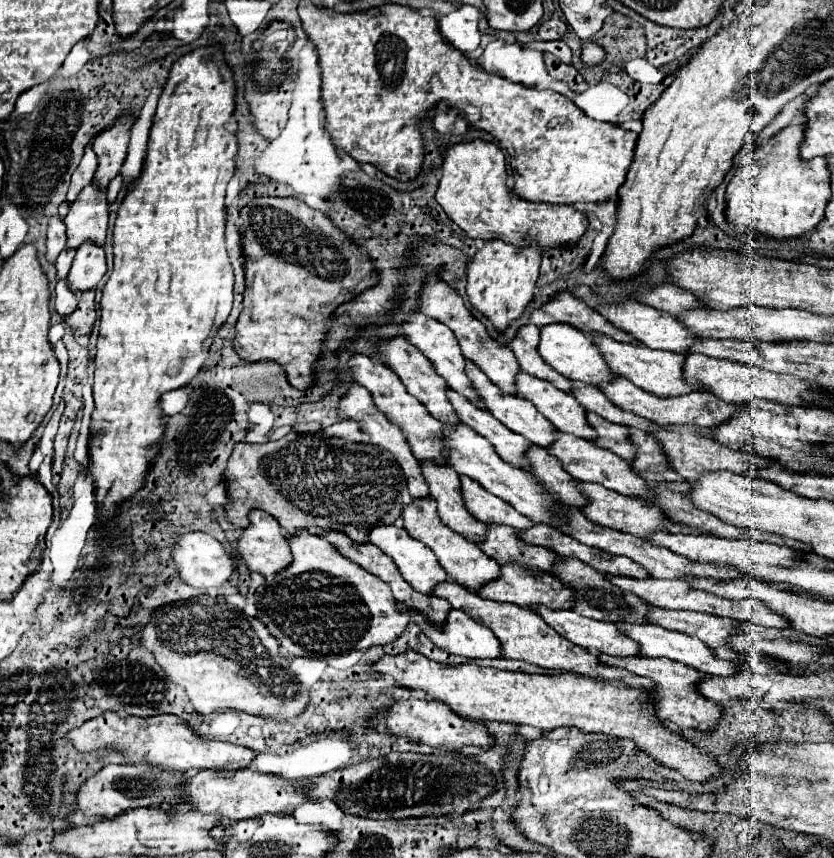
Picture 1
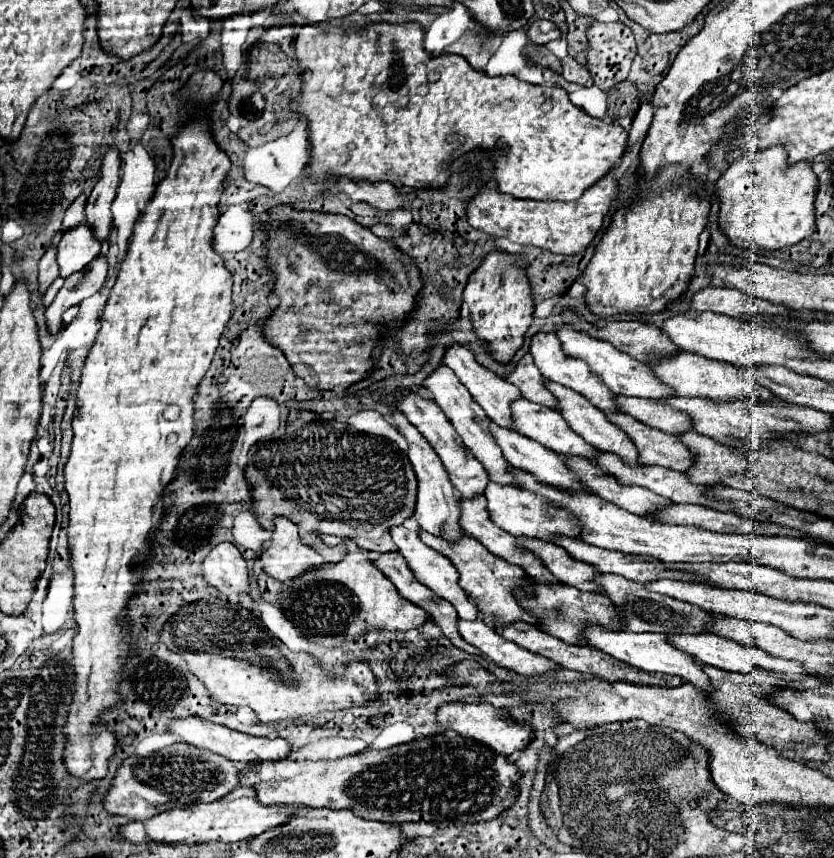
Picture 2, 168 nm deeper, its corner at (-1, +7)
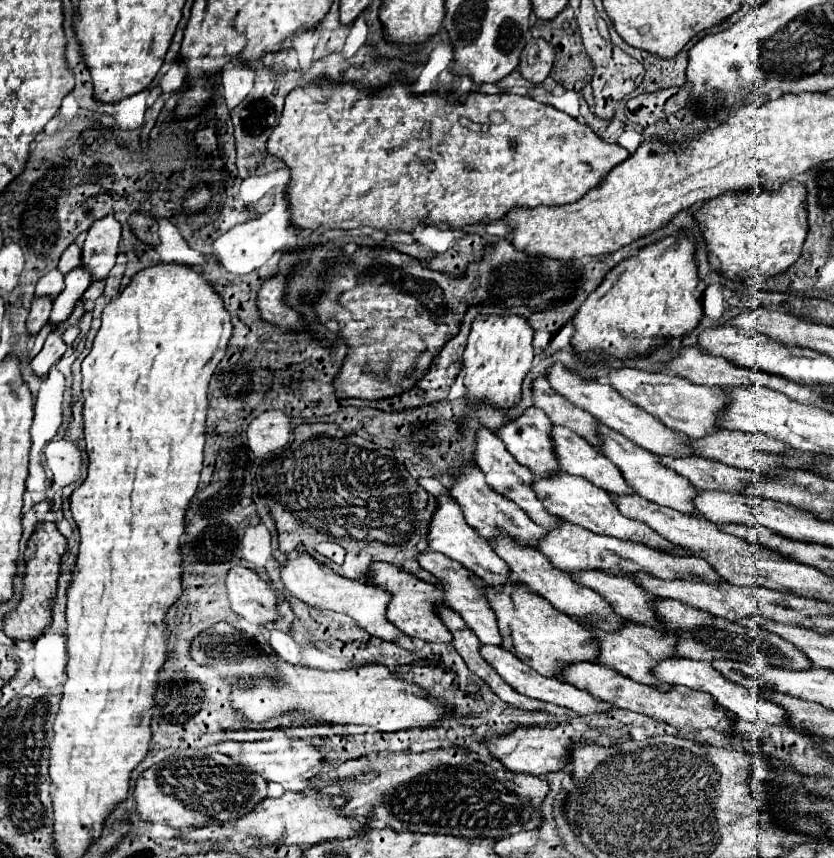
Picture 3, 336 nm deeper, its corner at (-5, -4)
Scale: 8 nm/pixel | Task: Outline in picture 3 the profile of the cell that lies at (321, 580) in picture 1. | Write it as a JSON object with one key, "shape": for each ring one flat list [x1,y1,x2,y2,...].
{"shape":[[375,563,373,567,373,585,381,585,383,589,393,593,393,599,387,607,387,615,389,621,393,621,393,625,403,631,405,635,413,637,413,639,421,639,425,643,451,643,453,635,451,631,445,627,445,623,439,617,439,607,445,607,445,599,443,599,443,591,433,587,431,583,425,583,421,579,417,579,415,575,403,571,397,565,389,565,389,563]]}

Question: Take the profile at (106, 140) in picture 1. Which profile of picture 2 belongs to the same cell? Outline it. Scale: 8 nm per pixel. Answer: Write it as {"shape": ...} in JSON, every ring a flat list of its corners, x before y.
{"shape":[[109,146,103,156,101,178,91,190,85,206,85,218,93,226,95,236,99,240,105,240,109,236,111,202,119,184,119,168,121,168,121,152,115,146]]}

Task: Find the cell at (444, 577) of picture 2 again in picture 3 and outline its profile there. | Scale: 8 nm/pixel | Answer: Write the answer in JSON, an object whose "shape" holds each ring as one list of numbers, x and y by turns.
{"shape":[[435,551,419,555,419,565,425,571,433,573,437,579,441,579,441,583,437,587,443,589,445,603,465,619,465,623,469,625,469,629,473,629,473,633,479,637,479,641,485,643,485,645,499,645,501,647,503,639,501,639,501,633,499,633,499,627,497,627,497,617,495,617,495,613,493,613,493,609,487,601,485,591,473,583,471,573,465,567,461,567,461,563,449,559,441,553,435,553]]}

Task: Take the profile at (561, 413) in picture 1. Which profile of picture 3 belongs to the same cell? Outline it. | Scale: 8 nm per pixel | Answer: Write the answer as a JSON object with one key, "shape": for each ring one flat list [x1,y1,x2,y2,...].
{"shape":[[599,425,599,435,603,439,603,445,599,451,609,455,609,459,621,469,625,481,637,491,637,495,649,499,651,503,681,511,683,515,697,515,697,509,693,505,693,499,697,497,697,489,689,483,689,479,677,475,673,469,665,467,657,455,645,451,643,447,637,447,631,439,625,439,621,433,617,433,605,425]]}

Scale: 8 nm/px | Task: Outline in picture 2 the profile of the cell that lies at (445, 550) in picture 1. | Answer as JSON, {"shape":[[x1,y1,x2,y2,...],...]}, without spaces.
{"shape":[[419,530,419,538,429,548,445,554,453,562,453,566,459,572,459,586,467,592,467,596,471,596,475,600,481,620,489,622,489,626,497,628,499,624,511,624,517,620,537,624,537,620,533,620,533,616,527,616,527,612,521,608,521,604,517,604,517,600,513,598,513,590,517,586,521,586,523,578,525,578,525,570,521,566,513,566,513,564,505,562,503,558,497,558,485,546,481,546,473,536,461,536,455,542,447,542,425,530]]}

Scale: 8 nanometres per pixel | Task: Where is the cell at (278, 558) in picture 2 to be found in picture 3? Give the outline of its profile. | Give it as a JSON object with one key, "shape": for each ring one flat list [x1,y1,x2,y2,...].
{"shape":[[301,547,297,551,293,551,289,555,289,561,281,567,281,581,283,581,285,589,289,593,293,593,293,597,297,597,297,599,301,599,307,605,313,605,317,609,331,609,331,611,349,615,371,637,377,637,377,639,383,639,383,641,391,641,391,643,407,649,407,651,415,651,417,649,413,639,403,635,385,615,387,613,387,605,391,601,391,593,389,591,385,591,381,587,367,585,363,581,345,579,345,577,337,575,335,571,331,571,327,565,317,563]]}

